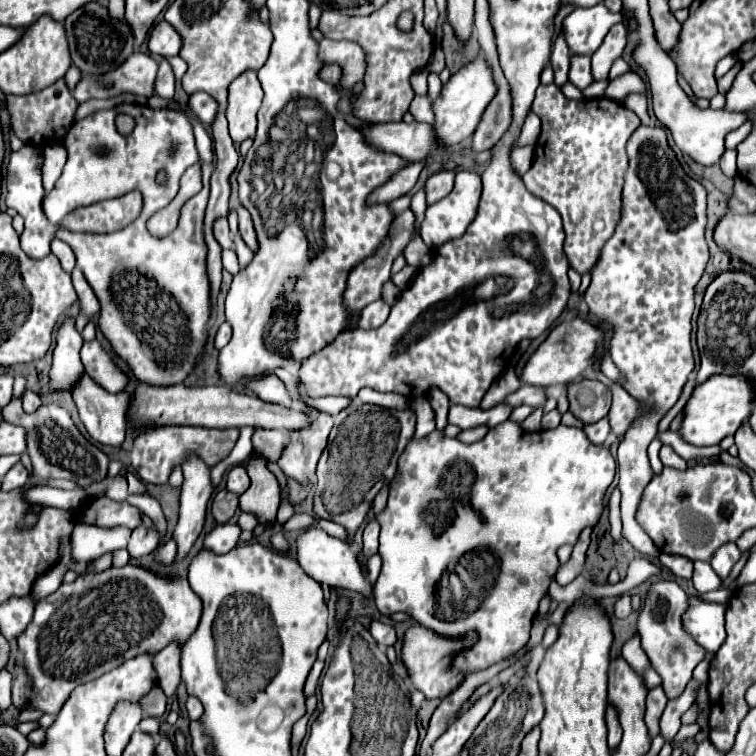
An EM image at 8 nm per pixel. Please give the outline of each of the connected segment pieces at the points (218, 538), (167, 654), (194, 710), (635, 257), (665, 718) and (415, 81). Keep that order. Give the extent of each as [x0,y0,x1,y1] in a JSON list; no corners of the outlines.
[[203,523,241,555],[153,643,179,693],[187,697,203,721],[585,125,709,557],[659,679,703,743],[411,69,429,95]]

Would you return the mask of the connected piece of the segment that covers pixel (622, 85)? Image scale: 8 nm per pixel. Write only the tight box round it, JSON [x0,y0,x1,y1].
[605,73,645,101]

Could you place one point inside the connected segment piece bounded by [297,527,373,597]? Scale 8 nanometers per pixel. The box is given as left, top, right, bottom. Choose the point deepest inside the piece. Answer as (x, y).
(330, 561)

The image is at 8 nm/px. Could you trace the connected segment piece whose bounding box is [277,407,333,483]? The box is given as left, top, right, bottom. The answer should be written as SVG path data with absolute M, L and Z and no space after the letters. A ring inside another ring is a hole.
M303 407L301 411L311 419L311 423L305 429L287 431L289 443L277 459L277 465L289 477L315 483L315 467L327 445L333 417L311 407Z

